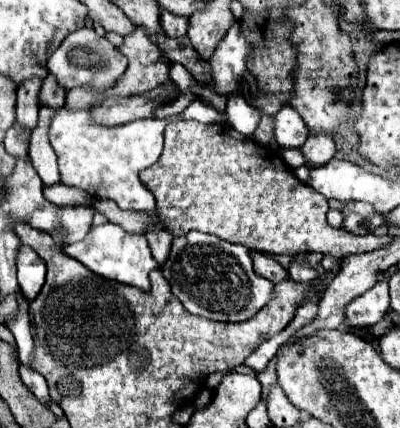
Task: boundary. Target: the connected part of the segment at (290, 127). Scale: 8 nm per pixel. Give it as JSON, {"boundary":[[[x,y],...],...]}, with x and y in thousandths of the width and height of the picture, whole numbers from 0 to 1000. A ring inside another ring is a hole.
{"boundary":[[[713,245],[688,269],[688,325],[703,343],[753,343],[773,306],[763,301],[758,273],[728,245]]]}

